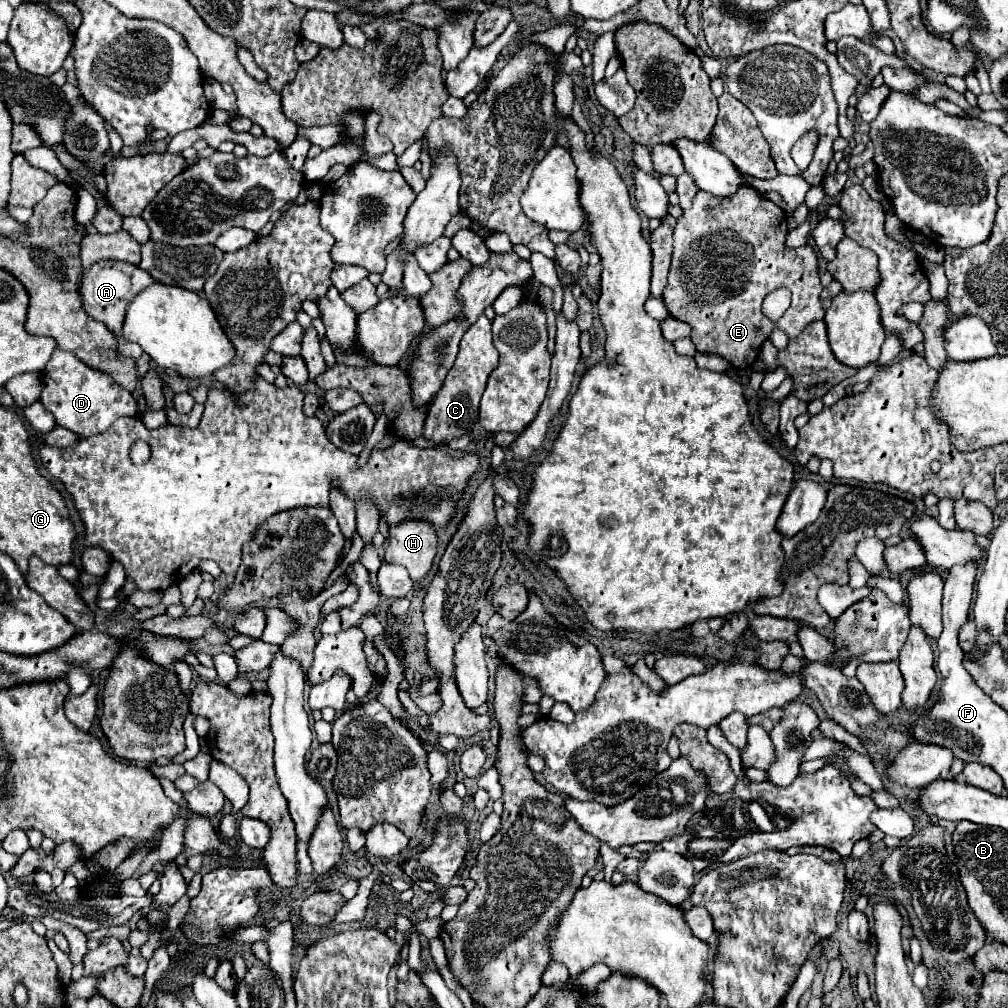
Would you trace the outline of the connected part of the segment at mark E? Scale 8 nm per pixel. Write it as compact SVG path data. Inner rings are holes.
M740 188L738 194L730 198L718 198L702 190L694 196L692 208L684 210L684 216L678 220L674 228L674 256L668 286L664 290L664 304L674 318L688 322L694 328L692 342L698 352L718 354L726 358L730 364L734 364L734 368L738 370L752 366L758 360L762 344L770 338L774 330L774 322L762 314L762 302L770 292L778 288L788 288L792 292L790 308L776 322L776 328L784 330L790 340L804 332L804 328L814 320L824 318L824 310L818 300L822 292L818 256L814 248L808 244L788 248L786 236L788 222L784 210L754 188ZM706 206L714 206L714 218L708 218L704 210Z

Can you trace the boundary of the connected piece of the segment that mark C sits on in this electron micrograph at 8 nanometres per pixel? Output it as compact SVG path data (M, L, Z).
M480 316L476 324L472 324L460 342L460 352L456 356L454 366L450 368L444 386L434 396L430 404L430 412L426 418L424 436L434 440L436 444L448 444L452 438L472 432L474 424L478 422L478 406L480 396L486 388L488 376L494 372L498 364L498 352L492 344L492 322L486 316Z

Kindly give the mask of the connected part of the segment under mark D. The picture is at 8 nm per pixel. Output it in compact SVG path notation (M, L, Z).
M64 350L52 352L52 358L42 372L42 382L44 390L40 402L54 414L60 426L80 434L82 438L106 432L118 418L136 416L138 412L138 404L128 390L120 388L106 372L88 368L88 364L84 364L78 356Z

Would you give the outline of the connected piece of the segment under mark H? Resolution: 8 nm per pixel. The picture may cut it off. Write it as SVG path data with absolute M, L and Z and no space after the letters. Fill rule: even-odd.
M408 520L400 522L398 526L390 526L386 562L404 566L414 582L422 580L432 570L436 550L438 536L428 522Z

